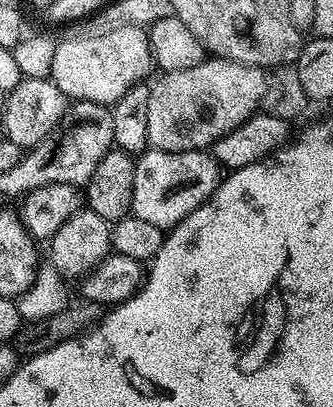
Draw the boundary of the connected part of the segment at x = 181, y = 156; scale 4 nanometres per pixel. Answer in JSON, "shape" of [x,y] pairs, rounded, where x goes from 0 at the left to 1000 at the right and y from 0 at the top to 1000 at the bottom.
{"shape":[[[438,366],[405,391],[396,526],[420,541],[514,563],[640,482],[670,437],[667,413],[625,369],[462,371]]]}

